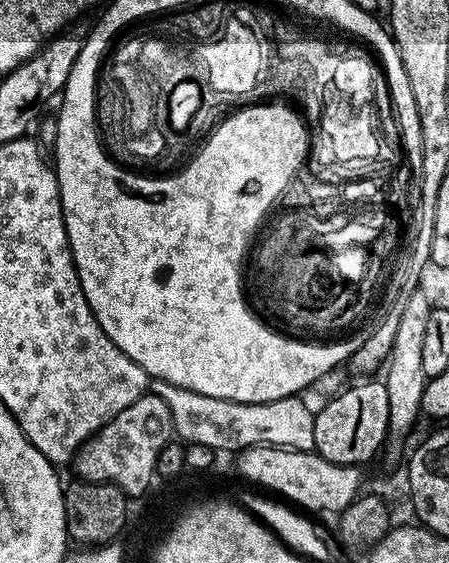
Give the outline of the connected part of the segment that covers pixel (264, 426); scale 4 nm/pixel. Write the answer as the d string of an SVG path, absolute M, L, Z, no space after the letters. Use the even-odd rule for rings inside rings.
M162 380L152 381L151 392L152 395L163 398L163 402L167 402L174 433L186 445L201 443L221 454L237 454L260 444L269 444L273 448L294 448L300 452L308 452L313 448L315 414L307 410L307 406L303 406L298 395L288 396L270 404L244 404L223 398L211 398L207 394L199 394L195 390L180 388Z

